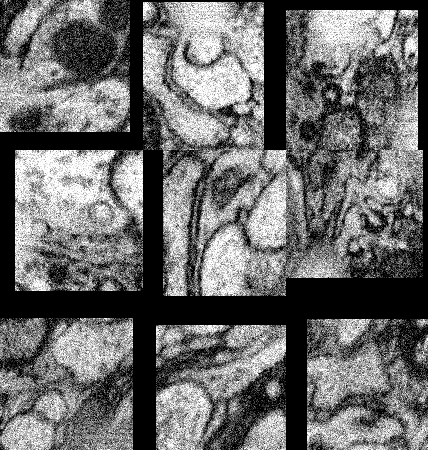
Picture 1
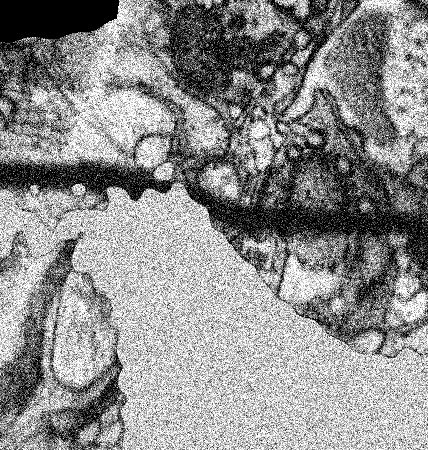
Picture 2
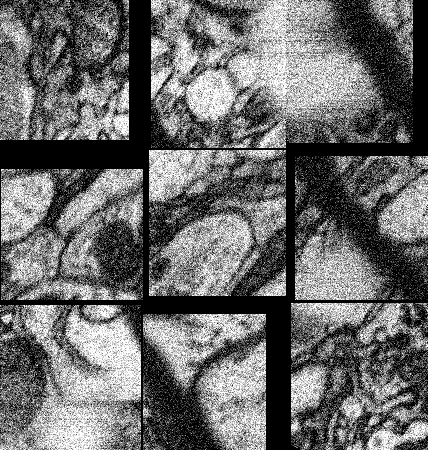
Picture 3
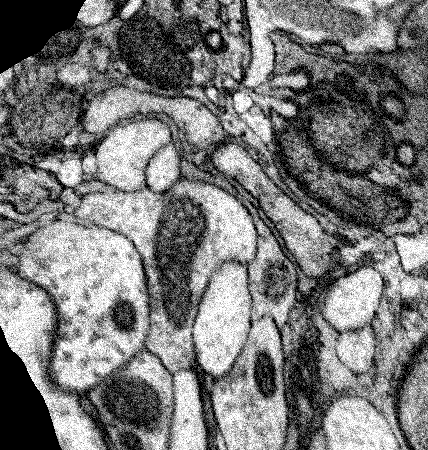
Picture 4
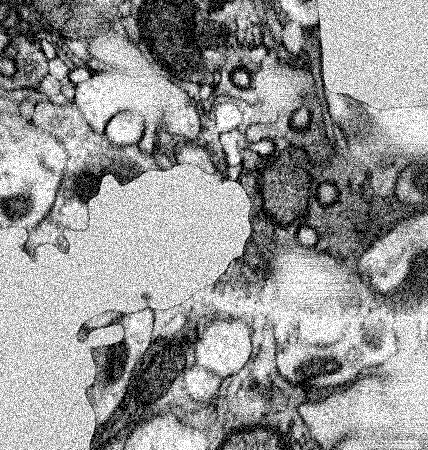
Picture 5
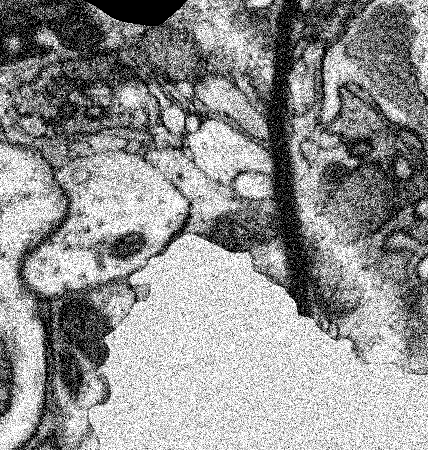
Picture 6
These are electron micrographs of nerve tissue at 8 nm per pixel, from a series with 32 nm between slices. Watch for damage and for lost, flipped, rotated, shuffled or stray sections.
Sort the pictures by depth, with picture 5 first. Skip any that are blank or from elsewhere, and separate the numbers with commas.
5, 1, 3, 6, 2, 4

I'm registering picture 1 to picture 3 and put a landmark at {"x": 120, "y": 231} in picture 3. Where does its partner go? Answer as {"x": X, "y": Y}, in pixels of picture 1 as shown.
{"x": 78, "y": 30}

